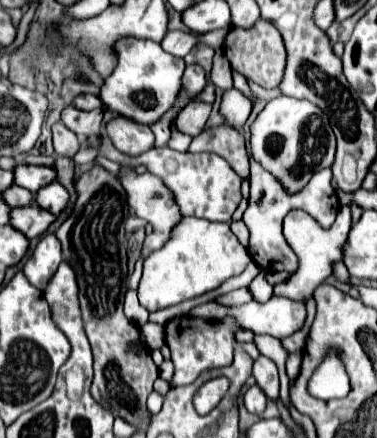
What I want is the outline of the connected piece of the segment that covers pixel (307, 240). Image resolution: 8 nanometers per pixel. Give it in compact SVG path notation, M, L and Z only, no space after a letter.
M348 206L340 208L332 228L318 226L318 222L314 222L314 218L310 218L310 214L306 214L302 210L288 212L288 216L284 218L284 238L288 242L288 246L294 250L294 254L298 256L298 270L286 282L276 284L274 294L286 296L290 300L298 300L302 304L308 298L314 298L314 290L320 284L324 284L326 278L332 276L334 264L342 262L342 244L346 242L348 232L350 232L350 208Z

